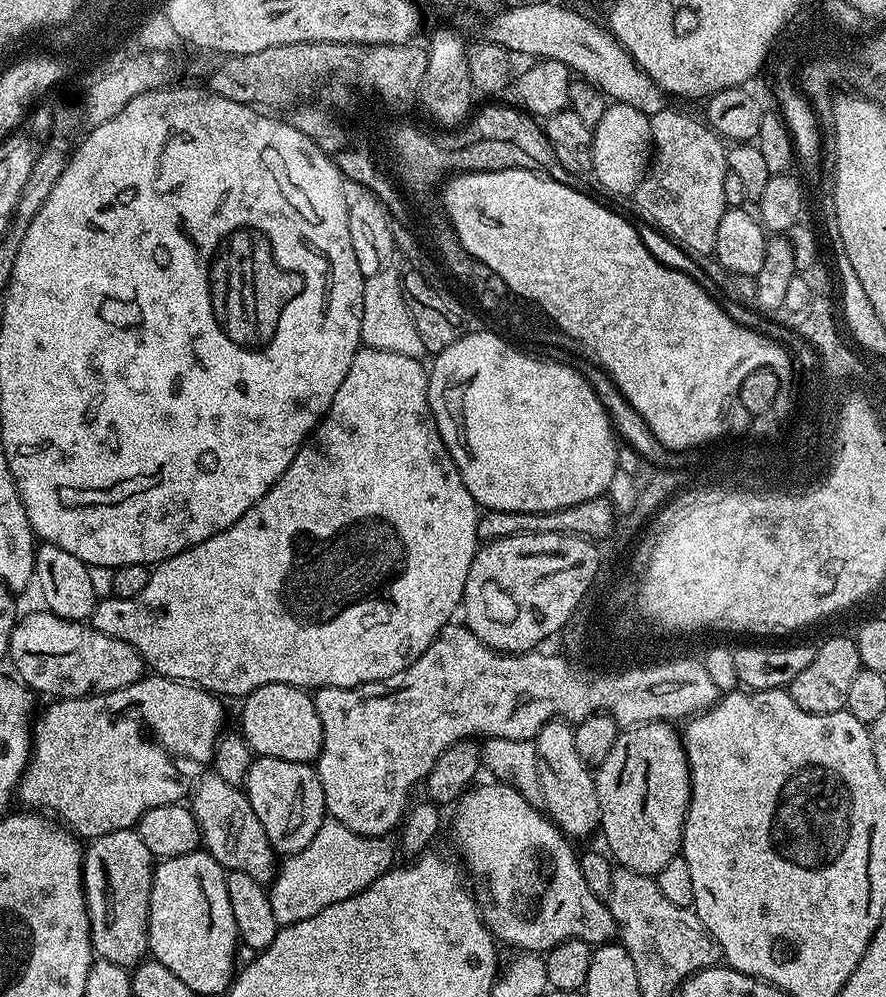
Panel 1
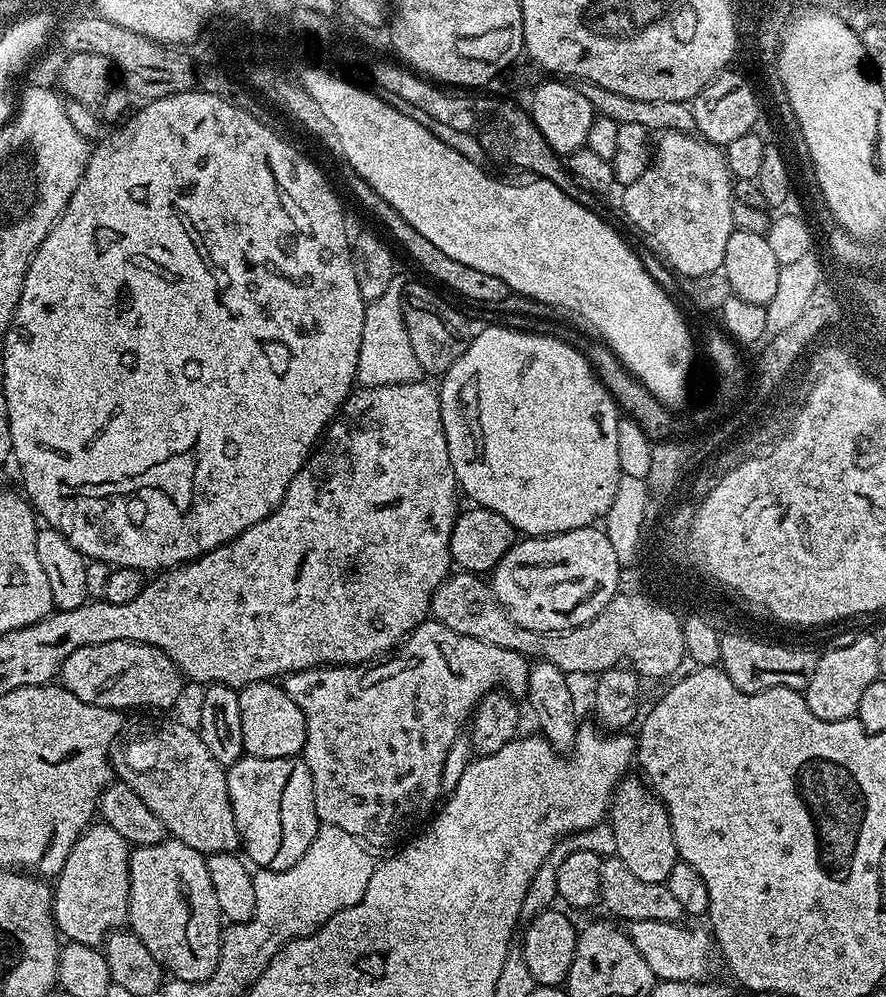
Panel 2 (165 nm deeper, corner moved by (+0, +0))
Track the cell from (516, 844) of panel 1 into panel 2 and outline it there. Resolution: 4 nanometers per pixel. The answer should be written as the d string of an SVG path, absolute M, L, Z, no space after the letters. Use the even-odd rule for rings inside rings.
M634 920L626 931L634 942L634 950L646 958L646 966L655 974L657 981L703 980L709 975L708 963L714 956L714 944L709 933L700 928L683 928L683 923L668 920Z

